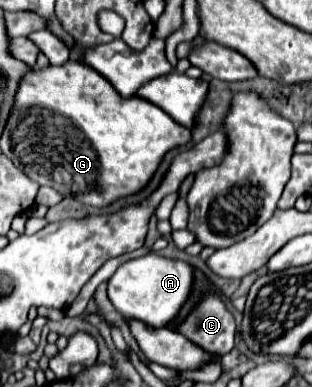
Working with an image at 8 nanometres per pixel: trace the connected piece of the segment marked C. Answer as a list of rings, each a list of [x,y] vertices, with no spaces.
[[[216,294],[206,296],[196,310],[178,326],[178,332],[214,354],[228,354],[234,348],[236,322]]]

